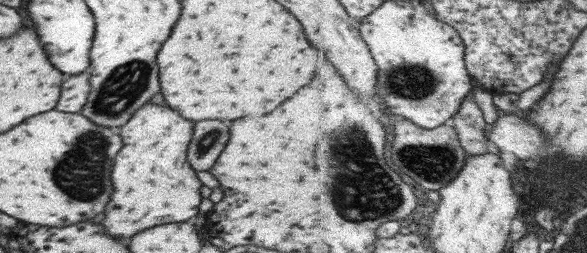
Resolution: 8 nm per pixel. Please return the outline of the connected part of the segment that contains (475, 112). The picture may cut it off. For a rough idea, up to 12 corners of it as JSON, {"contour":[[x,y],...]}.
{"contour":[[473,94],[453,124],[468,156],[492,151],[484,111]]}

